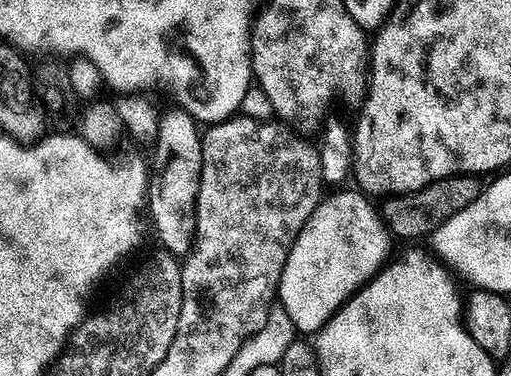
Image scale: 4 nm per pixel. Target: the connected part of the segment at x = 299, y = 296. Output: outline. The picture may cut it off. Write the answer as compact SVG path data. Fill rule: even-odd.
M356 188L341 190L330 198L329 195L322 197L299 236L295 236L295 244L291 244L291 252L287 252L287 264L283 264L277 298L287 310L298 335L316 335L330 322L337 309L390 261L391 231L378 207L372 204Z

